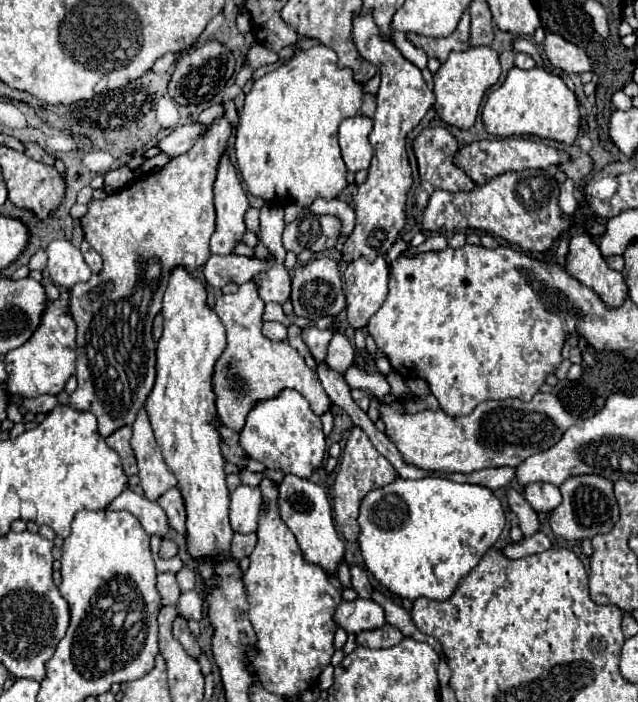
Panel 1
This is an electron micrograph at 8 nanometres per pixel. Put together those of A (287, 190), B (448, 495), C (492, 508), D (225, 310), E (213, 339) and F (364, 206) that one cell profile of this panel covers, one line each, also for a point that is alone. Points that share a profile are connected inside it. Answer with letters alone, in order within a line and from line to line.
A
B C
D
E
F

